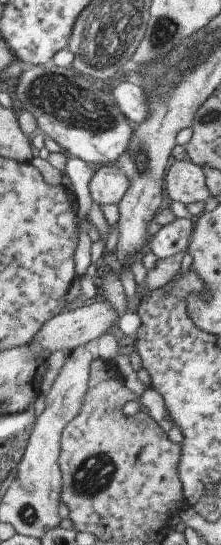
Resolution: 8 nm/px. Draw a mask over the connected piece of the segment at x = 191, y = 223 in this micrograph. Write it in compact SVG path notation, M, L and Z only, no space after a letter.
M178 218L165 225L151 242L152 250L159 259L171 258L189 251L196 229L195 218Z

